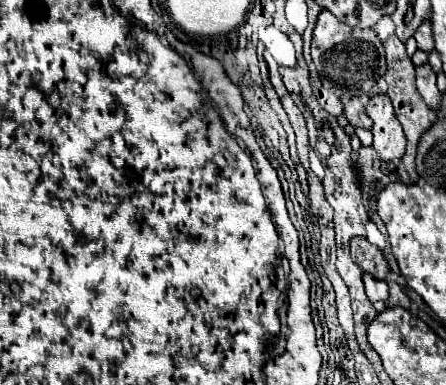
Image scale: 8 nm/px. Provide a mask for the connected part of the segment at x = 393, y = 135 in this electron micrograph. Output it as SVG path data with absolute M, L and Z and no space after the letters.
M379 94L379 96L373 96L369 100L369 104L365 106L367 110L367 116L373 120L373 148L377 150L379 158L385 160L385 162L399 162L403 156L405 156L405 134L401 130L401 124L397 122L397 116L393 114L393 106L389 102L389 98L385 94Z

